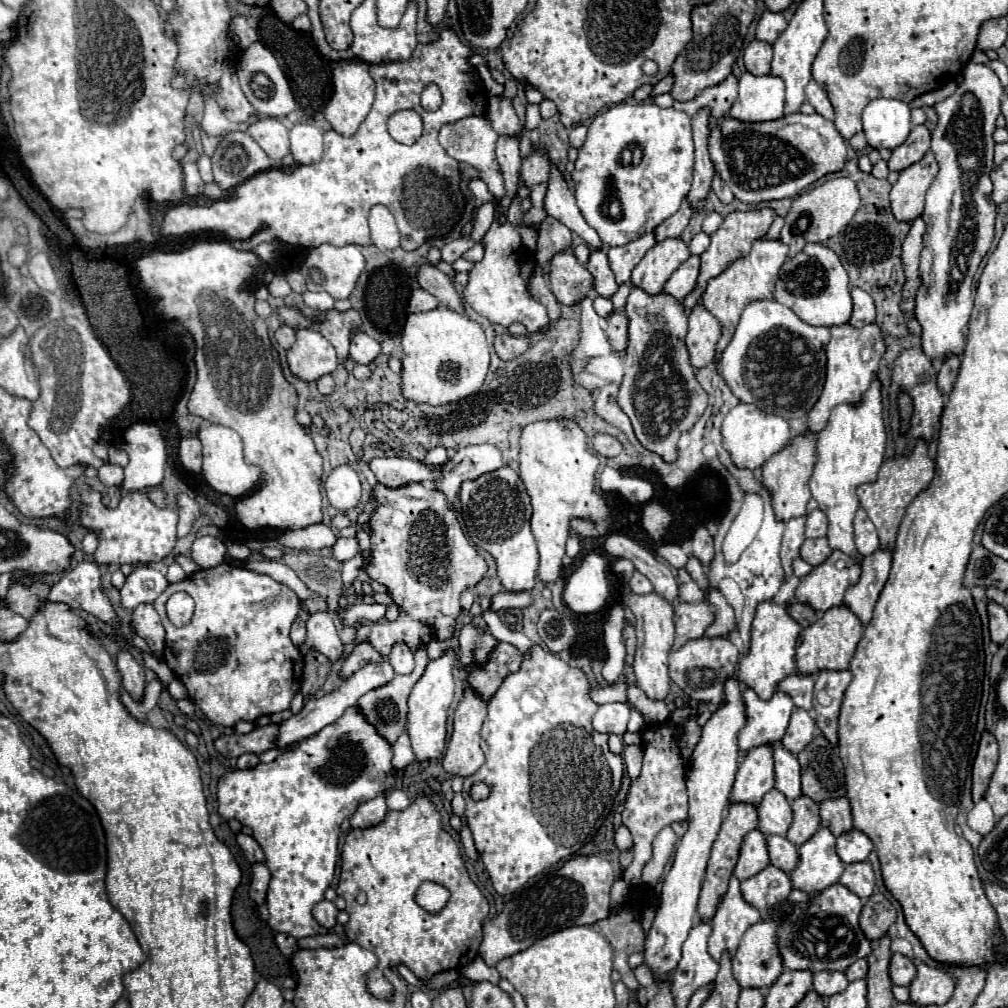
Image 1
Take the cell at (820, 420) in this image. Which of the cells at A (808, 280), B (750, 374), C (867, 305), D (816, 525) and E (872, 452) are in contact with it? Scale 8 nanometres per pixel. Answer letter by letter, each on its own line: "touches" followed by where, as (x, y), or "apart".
A: touches (838, 325)
B: touches (825, 370)
C: touches (860, 327)
D: apart
E: touches (846, 403)

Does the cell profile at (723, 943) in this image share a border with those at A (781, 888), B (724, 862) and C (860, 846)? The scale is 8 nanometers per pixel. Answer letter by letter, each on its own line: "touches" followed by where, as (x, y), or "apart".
A: touches (746, 901)
B: touches (722, 898)
C: apart

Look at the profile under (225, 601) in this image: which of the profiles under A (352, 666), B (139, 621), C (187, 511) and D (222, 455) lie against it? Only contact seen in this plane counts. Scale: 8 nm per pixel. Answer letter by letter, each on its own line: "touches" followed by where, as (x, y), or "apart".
A: apart
B: touches (163, 628)
C: apart
D: apart

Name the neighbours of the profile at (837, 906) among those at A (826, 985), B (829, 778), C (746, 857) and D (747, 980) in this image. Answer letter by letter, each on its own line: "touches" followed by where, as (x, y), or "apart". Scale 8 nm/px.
A: touches (828, 970)
B: apart
C: apart
D: touches (777, 945)

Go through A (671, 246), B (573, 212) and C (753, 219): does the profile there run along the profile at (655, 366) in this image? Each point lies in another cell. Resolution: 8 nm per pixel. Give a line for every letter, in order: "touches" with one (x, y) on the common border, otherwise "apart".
A: touches (646, 291)
B: apart
C: touches (683, 309)

